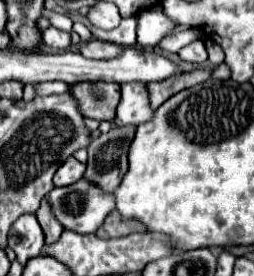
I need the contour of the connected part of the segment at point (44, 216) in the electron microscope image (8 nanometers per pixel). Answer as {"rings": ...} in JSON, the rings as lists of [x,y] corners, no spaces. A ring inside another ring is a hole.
{"rings":[[[43,199],[43,203],[41,203],[39,211],[35,213],[35,217],[39,219],[39,225],[41,225],[41,229],[43,229],[43,235],[45,235],[45,245],[55,243],[55,241],[59,239],[59,235],[61,235],[63,227],[61,227],[61,225],[59,225],[59,221],[51,215],[49,205],[47,205],[47,199]]]}

